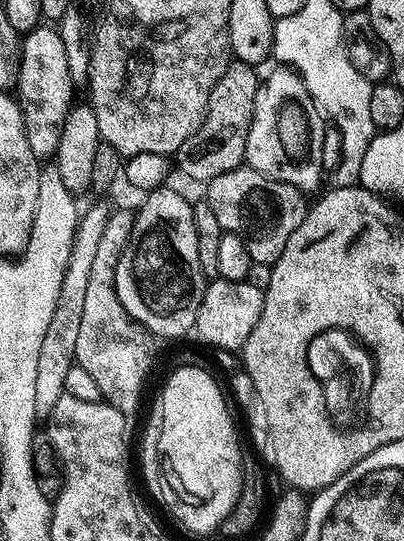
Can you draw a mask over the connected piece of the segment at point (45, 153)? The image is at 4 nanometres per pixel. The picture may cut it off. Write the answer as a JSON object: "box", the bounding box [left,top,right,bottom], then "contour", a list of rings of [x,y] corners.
{"box":[16,27,76,162],"contour":[[[57,27],[34,28],[21,37],[21,42],[16,99],[24,118],[24,134],[28,138],[28,146],[37,160],[46,162],[57,154],[65,119],[76,98],[76,86],[68,74],[68,58],[64,55],[64,42]]]}

